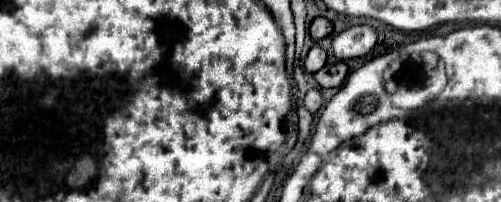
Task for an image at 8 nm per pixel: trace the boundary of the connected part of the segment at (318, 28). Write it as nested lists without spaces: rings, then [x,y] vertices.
[[[314,18],[314,22],[310,24],[310,36],[312,40],[322,40],[332,32],[332,22],[326,18]]]

